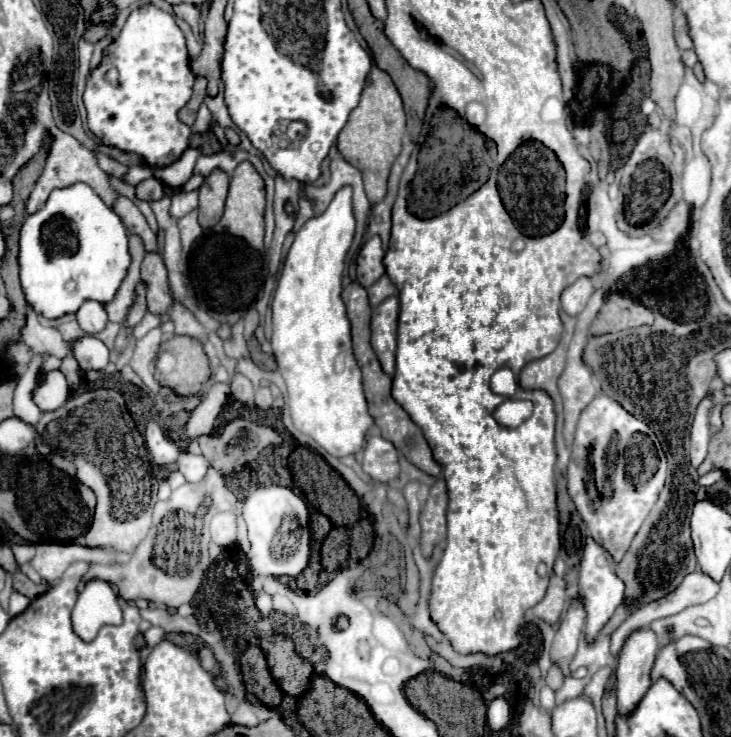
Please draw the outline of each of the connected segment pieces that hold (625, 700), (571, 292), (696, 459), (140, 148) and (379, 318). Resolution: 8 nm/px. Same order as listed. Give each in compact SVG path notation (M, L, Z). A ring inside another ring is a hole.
M652 629L634 631L618 659L616 667L616 707L618 715L630 715L644 693L650 689L650 669L658 651L656 635Z
M580 277L574 285L564 289L564 293L562 293L562 309L568 315L578 315L584 309L584 305L588 303L592 293L594 293L592 279L590 277Z
M706 397L698 411L696 411L696 419L692 425L692 449L690 449L690 463L694 467L700 467L700 463L704 461L706 453L708 453L708 441L710 441L710 427L708 427L708 409L710 409L710 399Z
M142 5L130 13L118 39L108 45L104 61L88 77L86 91L84 91L84 105L88 111L88 127L102 143L114 145L122 151L138 153L146 161L148 167L170 165L188 149L188 139L190 139L192 131L188 125L184 125L176 117L176 113L190 101L194 79L196 77L190 71L190 57L186 51L186 41L184 41L182 31L178 29L174 17L170 13L158 9L156 5ZM110 67L118 69L118 75L120 75L118 87L112 87L104 79L104 73Z
M398 297L384 299L374 311L372 311L372 347L378 355L378 361L382 369L392 377L396 369L398 311L400 301Z

